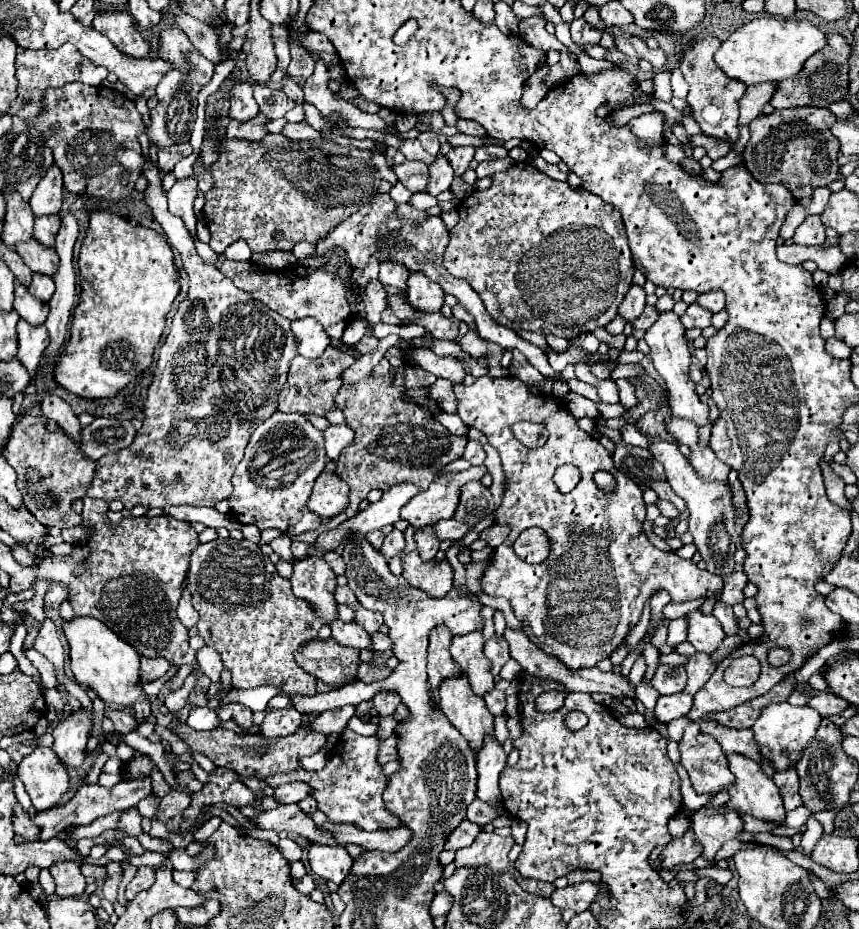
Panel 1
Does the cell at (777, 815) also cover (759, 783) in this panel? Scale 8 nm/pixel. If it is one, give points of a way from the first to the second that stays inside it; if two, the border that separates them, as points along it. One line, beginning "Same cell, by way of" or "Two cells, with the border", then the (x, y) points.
Same cell, by way of (764, 797)

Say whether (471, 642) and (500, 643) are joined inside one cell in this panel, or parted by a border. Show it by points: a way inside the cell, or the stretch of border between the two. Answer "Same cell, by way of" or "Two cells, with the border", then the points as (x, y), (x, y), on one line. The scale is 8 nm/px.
Two cells, with the border (485, 642), (483, 650), (486, 654), (486, 657), (488, 657), (488, 659), (490, 659), (490, 661), (492, 662), (492, 673), (494, 677)

